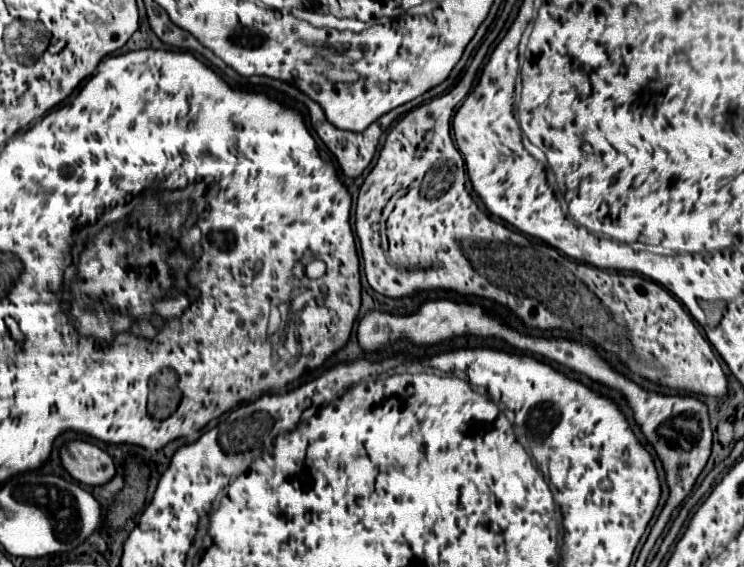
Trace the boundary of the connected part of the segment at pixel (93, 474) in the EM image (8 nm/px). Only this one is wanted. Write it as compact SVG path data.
M68 440L60 448L60 462L74 480L88 486L100 486L116 474L112 458L84 440Z

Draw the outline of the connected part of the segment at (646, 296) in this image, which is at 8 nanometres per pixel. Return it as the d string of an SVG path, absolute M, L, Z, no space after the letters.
M448 92L402 116L386 136L378 162L360 188L354 224L368 284L376 292L392 298L438 288L452 290L460 296L490 298L508 308L530 328L582 328L580 334L584 340L592 340L592 344L602 350L616 354L634 374L640 374L654 384L686 394L724 396L728 390L726 376L710 342L700 334L694 318L666 288L644 276L610 272L574 262L556 248L544 242L534 242L528 236L490 220L478 210L466 190L464 160L450 138L454 110L456 102L452 102L452 92Z

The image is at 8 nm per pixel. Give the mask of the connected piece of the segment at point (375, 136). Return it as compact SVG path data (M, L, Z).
M308 100L306 110L308 110L308 114L310 114L310 124L312 124L312 128L314 128L316 134L322 138L322 142L328 146L328 150L336 156L336 160L338 160L338 164L340 164L344 176L348 176L348 178L356 178L356 176L360 176L360 174L368 168L368 164L370 164L372 158L374 158L374 150L376 150L376 146L378 146L378 140L380 140L382 132L384 132L400 114L406 112L406 110L396 108L396 110L388 112L388 114L384 114L384 118L380 118L380 120L374 122L372 126L368 126L368 130L364 130L364 132L360 132L360 134L352 134L352 132L336 130L336 126L332 126L332 124L324 118L324 112L320 110L320 106L316 106L316 102Z

